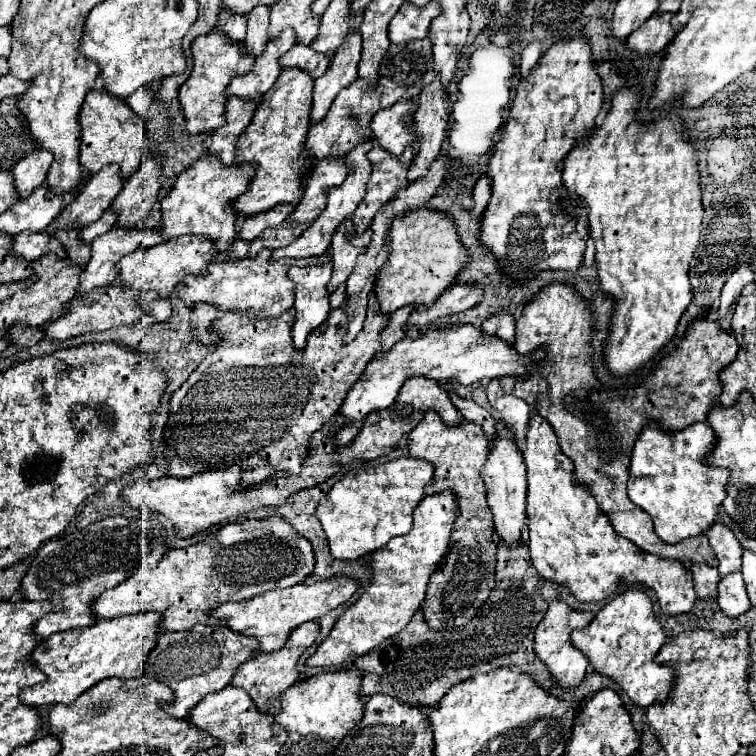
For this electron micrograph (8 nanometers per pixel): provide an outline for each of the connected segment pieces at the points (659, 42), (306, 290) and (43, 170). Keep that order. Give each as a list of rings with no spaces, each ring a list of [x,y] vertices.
[[[665,12],[659,16],[651,16],[647,22],[643,22],[643,26],[639,26],[627,38],[629,50],[639,52],[639,54],[659,54],[677,32],[669,22],[671,16],[673,14]]]
[[[333,264],[289,268],[289,280],[295,282],[295,322],[291,328],[295,350],[305,348],[307,336],[319,328],[329,316],[329,292],[327,282],[331,278]]]
[[[41,148],[33,150],[29,156],[17,162],[17,166],[13,168],[13,178],[15,178],[15,190],[19,198],[27,198],[33,192],[33,188],[45,182],[51,162],[53,162],[53,154]]]

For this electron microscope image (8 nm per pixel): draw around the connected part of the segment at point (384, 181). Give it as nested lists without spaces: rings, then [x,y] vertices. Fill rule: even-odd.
[[[373,146],[367,154],[371,162],[371,178],[367,182],[367,192],[363,202],[353,212],[353,228],[355,234],[363,234],[363,230],[371,224],[375,212],[385,206],[395,190],[407,186],[407,170],[411,164],[411,146],[401,156],[391,156],[379,146]]]

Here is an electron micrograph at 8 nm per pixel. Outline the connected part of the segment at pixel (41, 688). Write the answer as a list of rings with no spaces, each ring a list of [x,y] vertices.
[[[157,612],[131,614],[111,620],[97,620],[87,628],[65,630],[59,634],[51,634],[47,640],[41,640],[29,660],[45,674],[45,682],[23,688],[19,696],[21,704],[37,708],[61,702],[65,706],[71,706],[79,694],[105,678],[141,676],[141,664],[149,656],[149,650],[155,646],[155,640],[159,636],[159,620],[161,616]]]

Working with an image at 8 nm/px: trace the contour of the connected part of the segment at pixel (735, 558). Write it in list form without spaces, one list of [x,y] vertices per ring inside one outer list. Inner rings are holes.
[[[717,522],[709,528],[707,538],[709,538],[709,544],[711,544],[717,560],[719,560],[719,576],[725,578],[731,572],[739,572],[743,548],[737,542],[737,538],[733,536],[733,532]]]

